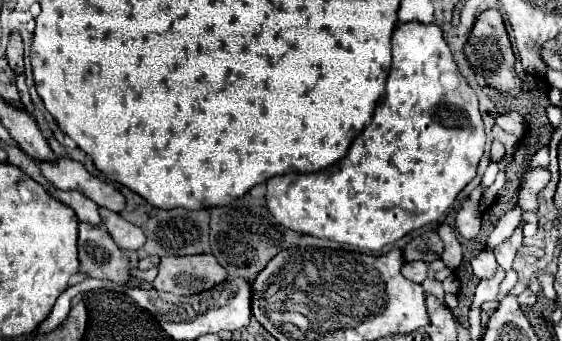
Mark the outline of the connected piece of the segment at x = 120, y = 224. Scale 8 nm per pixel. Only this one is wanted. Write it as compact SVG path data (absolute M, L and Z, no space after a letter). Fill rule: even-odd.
M98 208L100 218L108 230L108 234L114 238L114 242L122 250L138 250L146 240L142 240L142 230L134 226L132 222L124 220L120 214L108 210L108 208Z

